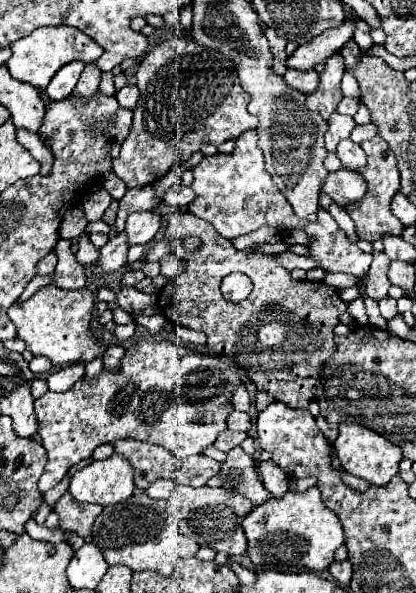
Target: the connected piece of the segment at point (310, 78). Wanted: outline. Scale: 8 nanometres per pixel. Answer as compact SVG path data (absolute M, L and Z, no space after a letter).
M286 70L284 80L286 80L288 88L298 90L298 92L302 92L306 96L310 96L318 88L318 74L316 74L316 70L306 70L306 72Z

